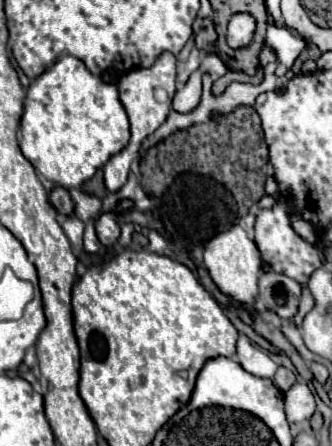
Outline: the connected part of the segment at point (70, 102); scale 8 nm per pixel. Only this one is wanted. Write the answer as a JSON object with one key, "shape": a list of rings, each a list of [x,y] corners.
{"shape":[[[71,54],[57,56],[53,64],[31,82],[19,130],[23,156],[47,180],[65,188],[83,186],[129,142],[129,118],[119,100],[117,86],[105,84]]]}

